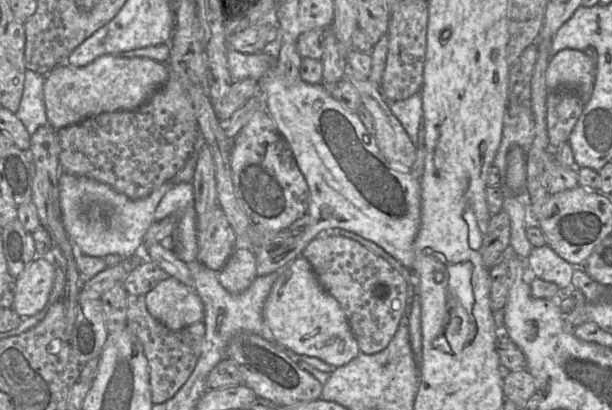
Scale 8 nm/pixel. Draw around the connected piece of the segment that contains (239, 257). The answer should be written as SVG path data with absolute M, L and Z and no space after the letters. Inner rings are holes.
M236 248L218 272L220 284L234 295L247 290L256 277L255 253L252 248Z

